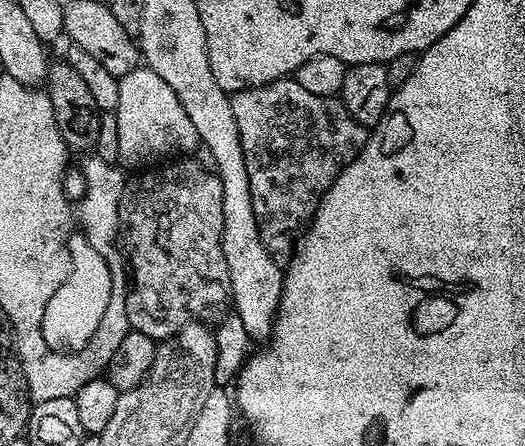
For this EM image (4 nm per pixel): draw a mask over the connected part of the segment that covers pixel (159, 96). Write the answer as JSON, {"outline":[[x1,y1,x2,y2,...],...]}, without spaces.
{"outline":[[139,68,128,72,120,79,120,104,116,111,120,132,121,165,134,166,146,158,146,146,154,158,162,158,170,150,170,142,178,138,178,122,186,122,186,113,180,100,170,93,168,84,156,76,149,68]]}

